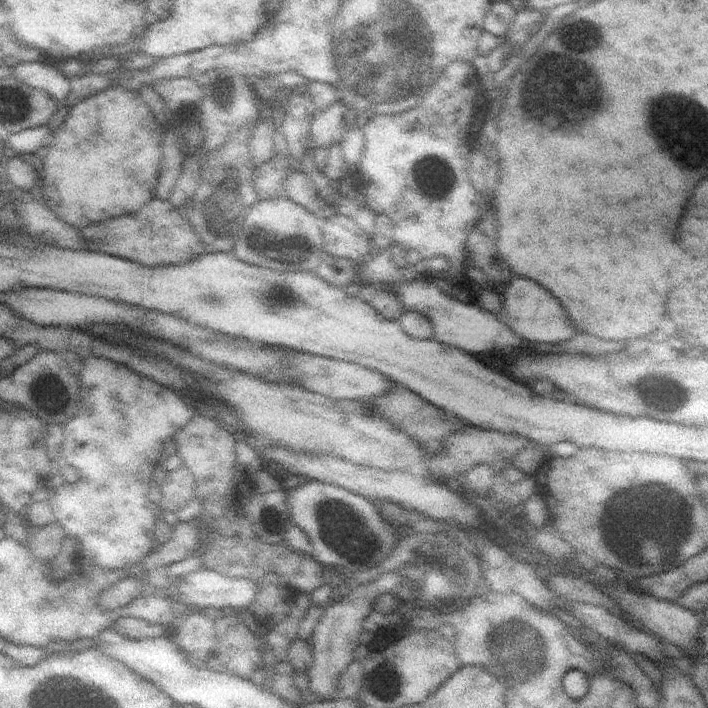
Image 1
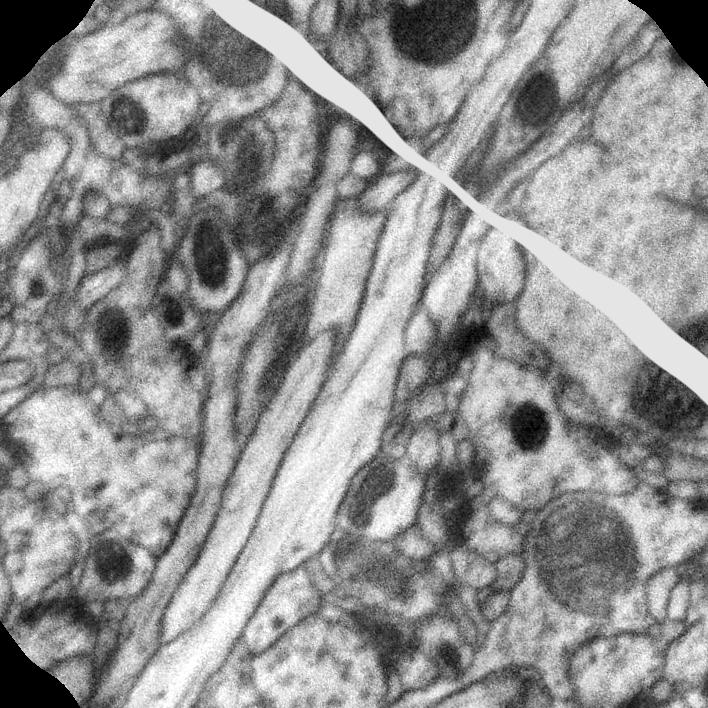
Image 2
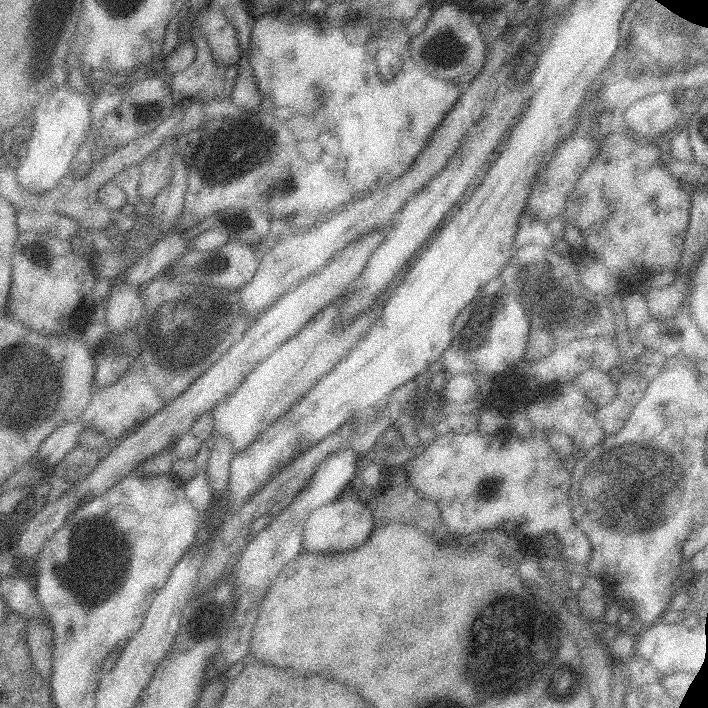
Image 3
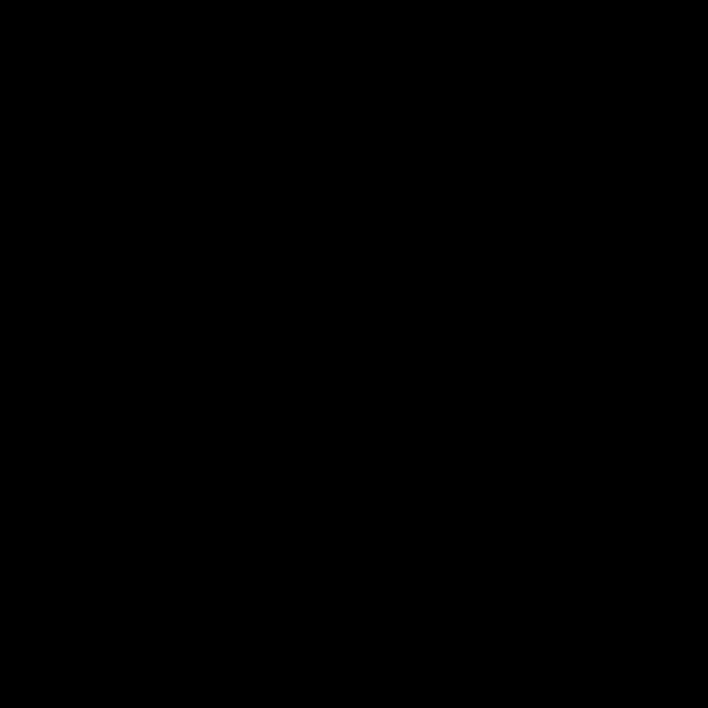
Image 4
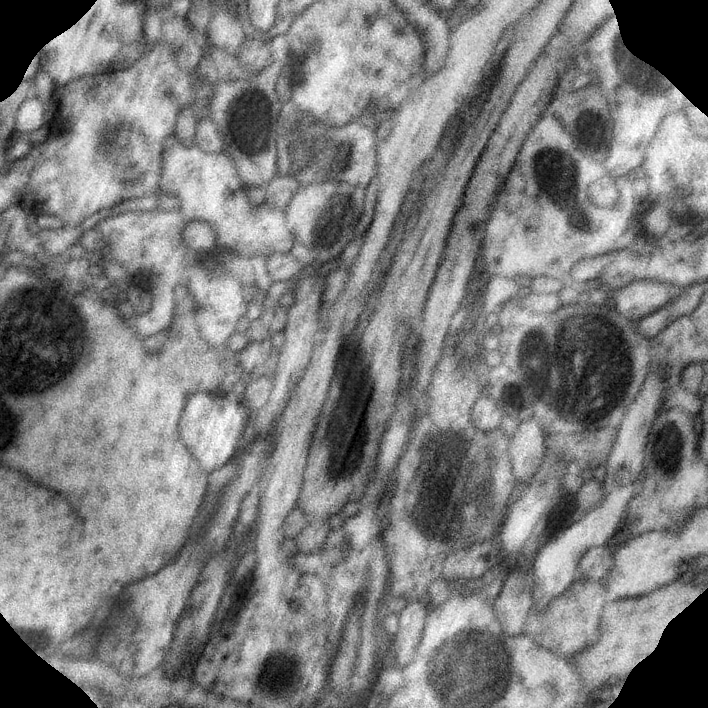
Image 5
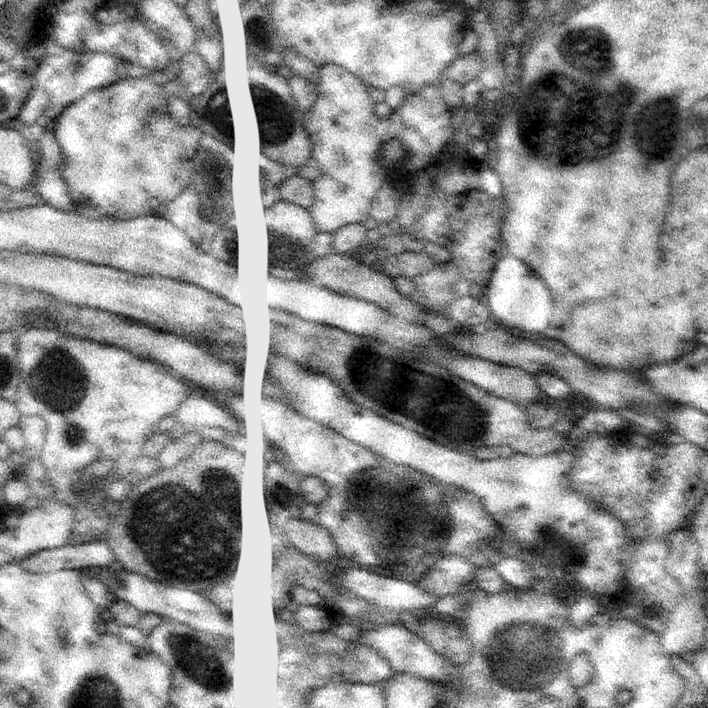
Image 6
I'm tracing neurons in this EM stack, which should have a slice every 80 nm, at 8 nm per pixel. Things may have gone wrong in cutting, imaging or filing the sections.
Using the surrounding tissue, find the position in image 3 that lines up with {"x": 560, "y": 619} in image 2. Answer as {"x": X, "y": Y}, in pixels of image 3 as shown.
{"x": 675, "y": 443}

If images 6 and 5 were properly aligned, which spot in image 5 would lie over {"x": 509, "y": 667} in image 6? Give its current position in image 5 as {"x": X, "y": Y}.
{"x": 491, "y": 667}

